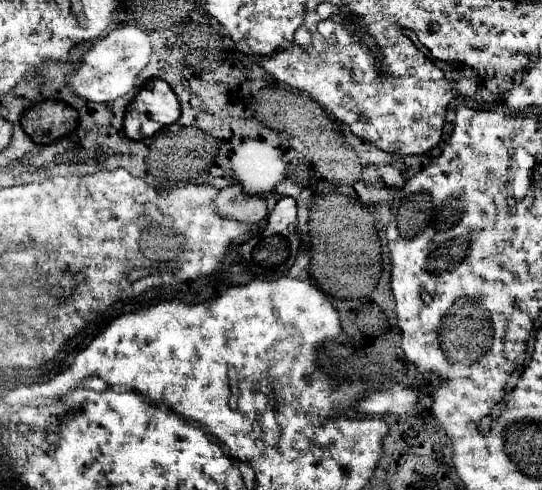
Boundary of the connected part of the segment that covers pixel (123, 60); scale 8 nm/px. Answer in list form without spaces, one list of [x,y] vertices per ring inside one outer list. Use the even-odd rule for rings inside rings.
[[[122,24],[96,42],[96,46],[86,54],[82,66],[70,74],[68,84],[78,96],[88,102],[112,102],[134,88],[134,80],[150,62],[150,54],[152,44],[148,34],[132,24]]]

